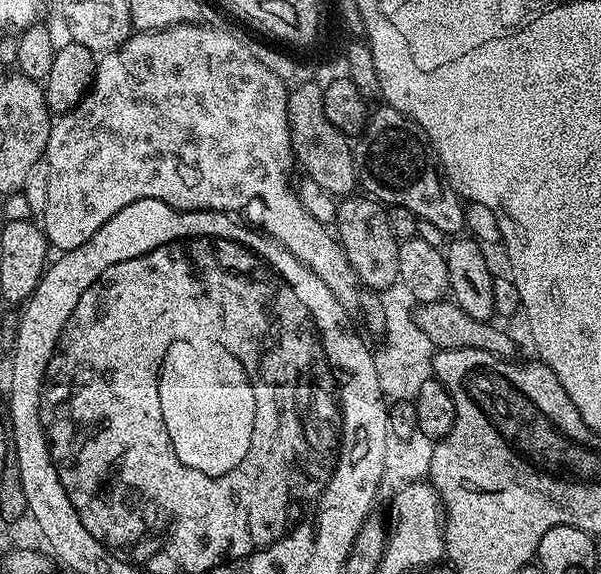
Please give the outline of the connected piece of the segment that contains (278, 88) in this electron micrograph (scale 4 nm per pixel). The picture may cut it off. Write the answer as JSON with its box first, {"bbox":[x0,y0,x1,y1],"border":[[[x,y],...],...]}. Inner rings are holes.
{"bbox":[39,22,363,316],"border":[[[185,22],[182,26],[172,26],[166,30],[146,30],[144,32],[133,32],[129,38],[116,50],[109,53],[102,53],[99,61],[97,62],[97,70],[93,73],[93,84],[89,87],[84,98],[73,107],[72,110],[67,111],[65,114],[56,115],[52,119],[49,127],[49,135],[47,136],[47,144],[45,145],[45,153],[43,155],[43,170],[45,166],[45,203],[41,206],[41,218],[39,217],[39,225],[41,231],[44,232],[45,238],[49,241],[50,247],[57,252],[68,252],[79,248],[83,244],[87,244],[87,240],[91,240],[91,236],[95,236],[95,232],[99,232],[99,228],[103,228],[103,224],[107,224],[107,220],[111,220],[111,216],[115,216],[115,212],[119,212],[119,208],[127,208],[127,204],[135,204],[135,200],[163,200],[163,204],[171,204],[171,208],[176,210],[219,210],[222,214],[231,214],[234,216],[240,215],[240,210],[245,210],[244,217],[248,219],[254,227],[260,229],[261,233],[269,235],[279,244],[283,244],[283,248],[287,248],[287,252],[291,252],[291,256],[295,256],[295,260],[299,260],[303,264],[307,264],[307,268],[311,268],[311,272],[315,272],[315,276],[319,276],[319,280],[323,280],[323,284],[327,284],[327,288],[331,288],[331,292],[335,295],[335,300],[339,300],[339,304],[343,304],[343,308],[350,316],[357,316],[363,310],[363,287],[359,276],[355,276],[355,268],[351,268],[351,264],[347,260],[347,256],[343,252],[340,241],[335,237],[334,231],[328,225],[320,223],[315,220],[303,208],[303,204],[297,196],[294,183],[289,183],[289,169],[295,166],[295,157],[292,150],[291,136],[289,135],[288,128],[288,98],[290,91],[285,88],[286,79],[282,75],[271,71],[261,62],[260,57],[256,53],[252,54],[239,39],[233,34],[228,34],[225,30],[220,30],[217,26],[205,26],[206,24],[198,24],[195,22]]]}

